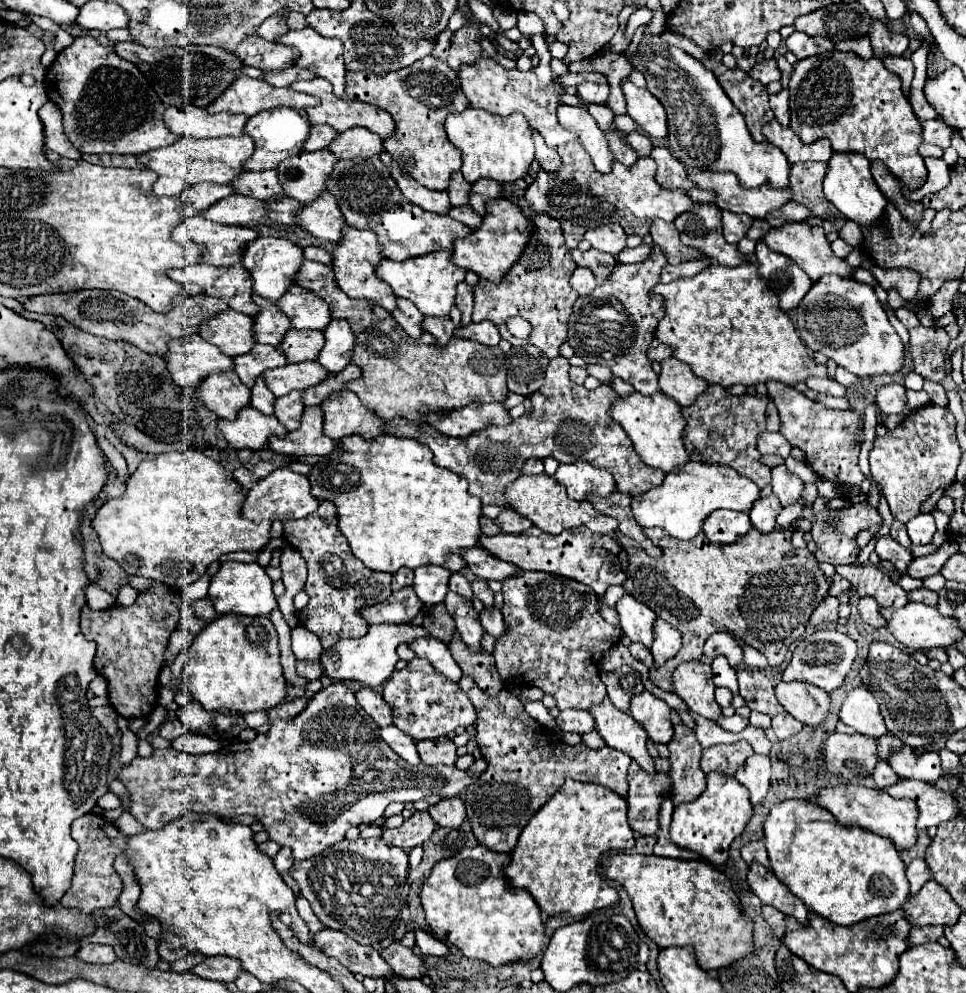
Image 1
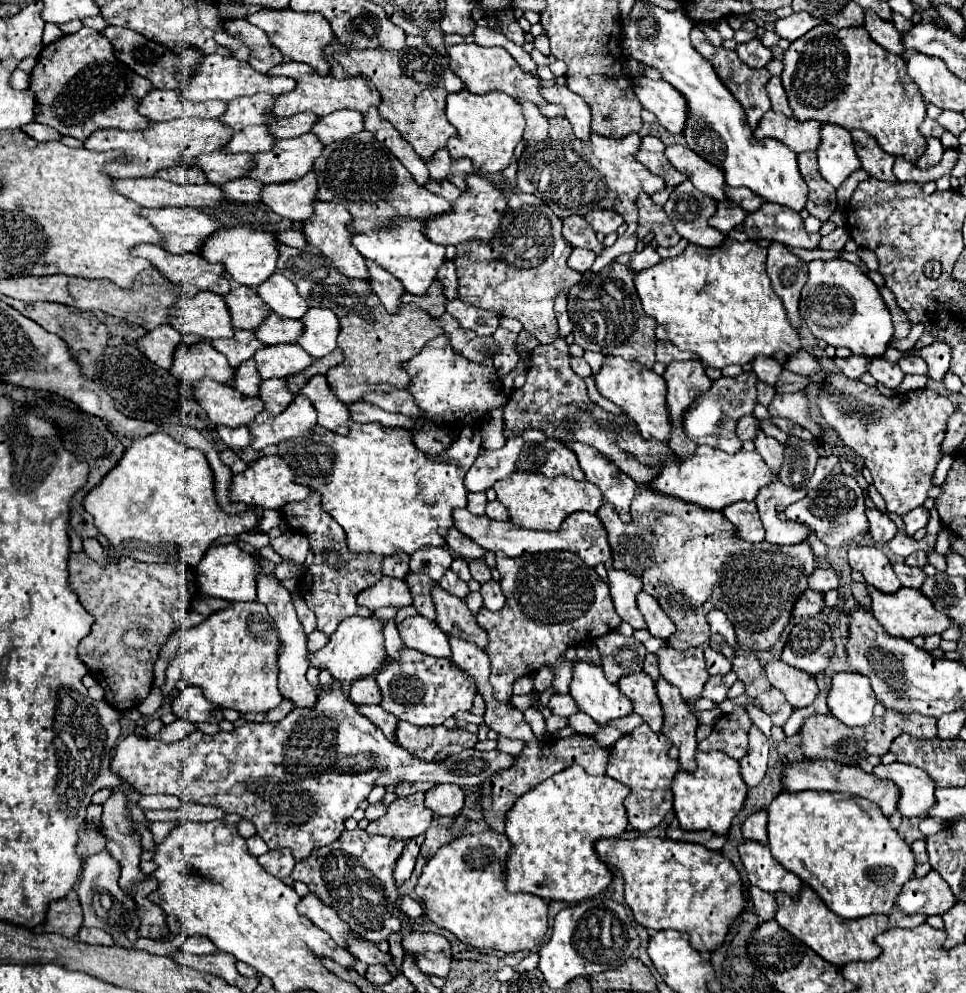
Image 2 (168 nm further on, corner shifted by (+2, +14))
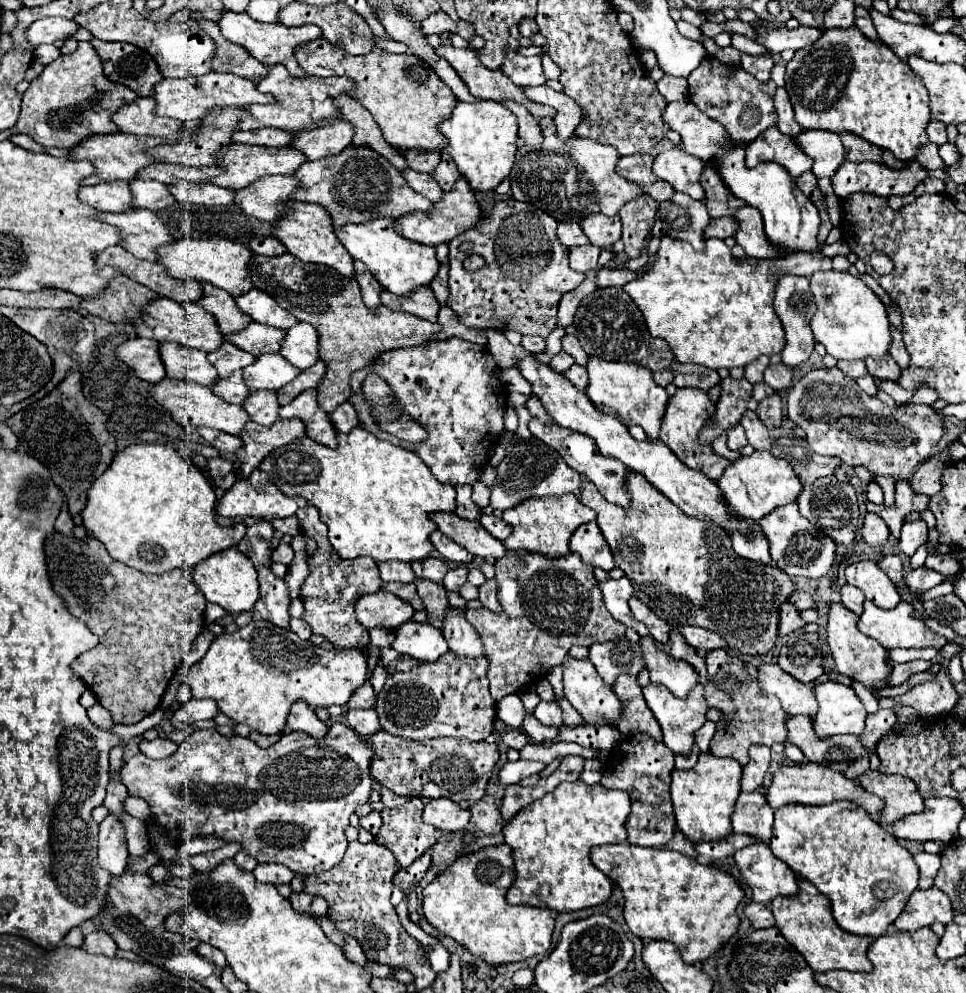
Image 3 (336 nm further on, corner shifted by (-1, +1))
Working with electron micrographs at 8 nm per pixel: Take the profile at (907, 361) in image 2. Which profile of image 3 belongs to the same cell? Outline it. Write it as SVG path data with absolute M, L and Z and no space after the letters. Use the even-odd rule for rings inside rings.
M892 326L892 344L890 344L890 356L898 362L900 368L906 368L908 362L910 362L910 356L904 348L904 342L902 342L902 332L896 330L896 326Z

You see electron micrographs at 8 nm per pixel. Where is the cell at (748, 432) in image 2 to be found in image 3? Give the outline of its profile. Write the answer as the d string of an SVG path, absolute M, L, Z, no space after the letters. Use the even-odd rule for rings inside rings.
M734 426L732 430L728 430L728 448L730 450L738 450L746 444L748 444L748 440L746 440L746 434L744 434L742 426Z

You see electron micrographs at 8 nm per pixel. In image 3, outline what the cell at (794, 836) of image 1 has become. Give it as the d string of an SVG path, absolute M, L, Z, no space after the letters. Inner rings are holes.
M846 800L830 802L824 806L788 804L774 812L770 850L776 858L784 860L798 878L810 880L832 902L834 920L850 934L878 938L900 916L910 894L918 888L918 866L912 854L886 832L870 814Z

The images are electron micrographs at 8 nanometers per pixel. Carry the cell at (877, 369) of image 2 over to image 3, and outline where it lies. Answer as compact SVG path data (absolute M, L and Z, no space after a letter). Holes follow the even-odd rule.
M886 354L882 360L866 358L866 366L868 366L870 376L874 376L874 378L892 380L892 382L896 382L900 378L900 368L898 368L896 360L890 354Z

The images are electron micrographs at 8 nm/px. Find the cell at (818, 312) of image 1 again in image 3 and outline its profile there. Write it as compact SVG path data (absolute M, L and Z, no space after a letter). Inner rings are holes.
M826 270L826 272L814 272L810 276L810 292L816 302L816 314L810 322L812 332L816 342L826 346L826 352L834 356L836 360L864 360L868 356L872 358L884 358L884 354L890 348L890 322L884 304L880 298L856 276L848 272L836 272L836 270Z

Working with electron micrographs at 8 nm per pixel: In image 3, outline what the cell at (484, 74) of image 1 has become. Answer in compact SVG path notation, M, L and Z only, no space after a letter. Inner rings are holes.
M438 46L436 48L436 54L438 56L442 56L444 60L448 60L450 64L452 64L452 68L458 72L458 76L464 80L464 84L470 88L470 94L472 96L476 96L476 98L480 98L480 100L496 100L496 102L500 102L500 100L514 100L514 102L518 102L518 104L524 104L536 118L542 118L542 116L554 116L556 114L556 110L552 110L552 108L548 108L548 106L540 106L540 104L534 104L534 102L530 102L526 96L524 96L524 92L522 92L522 88L520 86L516 86L502 70L486 70L482 64L480 64L480 60L478 60L478 54L474 52L474 50L468 50L468 48L454 48L454 46Z

